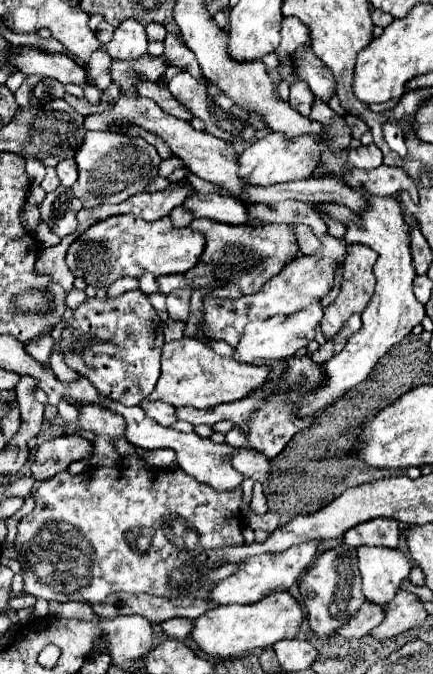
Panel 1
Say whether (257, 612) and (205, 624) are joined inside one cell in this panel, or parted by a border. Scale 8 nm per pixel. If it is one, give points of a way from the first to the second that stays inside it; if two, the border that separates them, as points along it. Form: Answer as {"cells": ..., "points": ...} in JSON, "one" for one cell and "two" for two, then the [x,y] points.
{"cells":"one","points":[[231,614]]}

